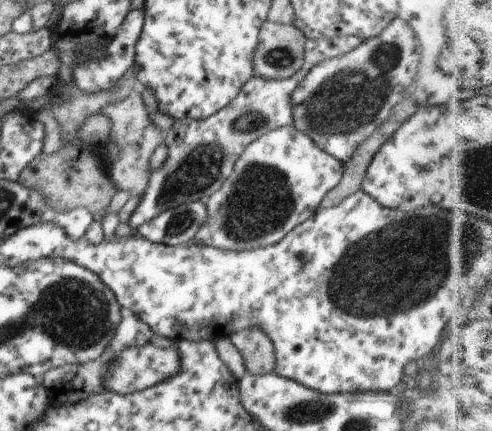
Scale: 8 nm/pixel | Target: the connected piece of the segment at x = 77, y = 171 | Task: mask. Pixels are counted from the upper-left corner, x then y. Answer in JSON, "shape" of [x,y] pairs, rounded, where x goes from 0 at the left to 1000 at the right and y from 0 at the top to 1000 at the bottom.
{"shape":[[[154,209],[154,213],[146,213],[142,237],[130,237],[130,246],[110,255],[110,260],[130,260],[130,265],[114,265],[112,274],[118,278],[128,325],[126,343],[106,357],[81,353],[49,390],[35,420],[59,439],[77,439],[91,457],[91,469],[114,490],[134,492],[177,483],[191,501],[215,490],[238,436],[224,411],[228,383],[209,357],[195,357],[183,348],[183,327],[165,320],[165,288],[179,274],[175,265],[167,265],[175,255],[171,237],[167,237],[171,223],[175,223],[173,213]]]}

